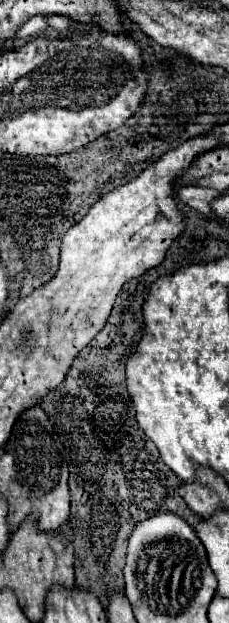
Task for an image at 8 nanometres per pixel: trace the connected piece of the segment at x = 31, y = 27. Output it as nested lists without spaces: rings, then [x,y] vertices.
[[[34,16],[16,32],[16,38],[27,39],[28,37],[34,37],[36,34],[43,33],[48,26],[46,17]]]

